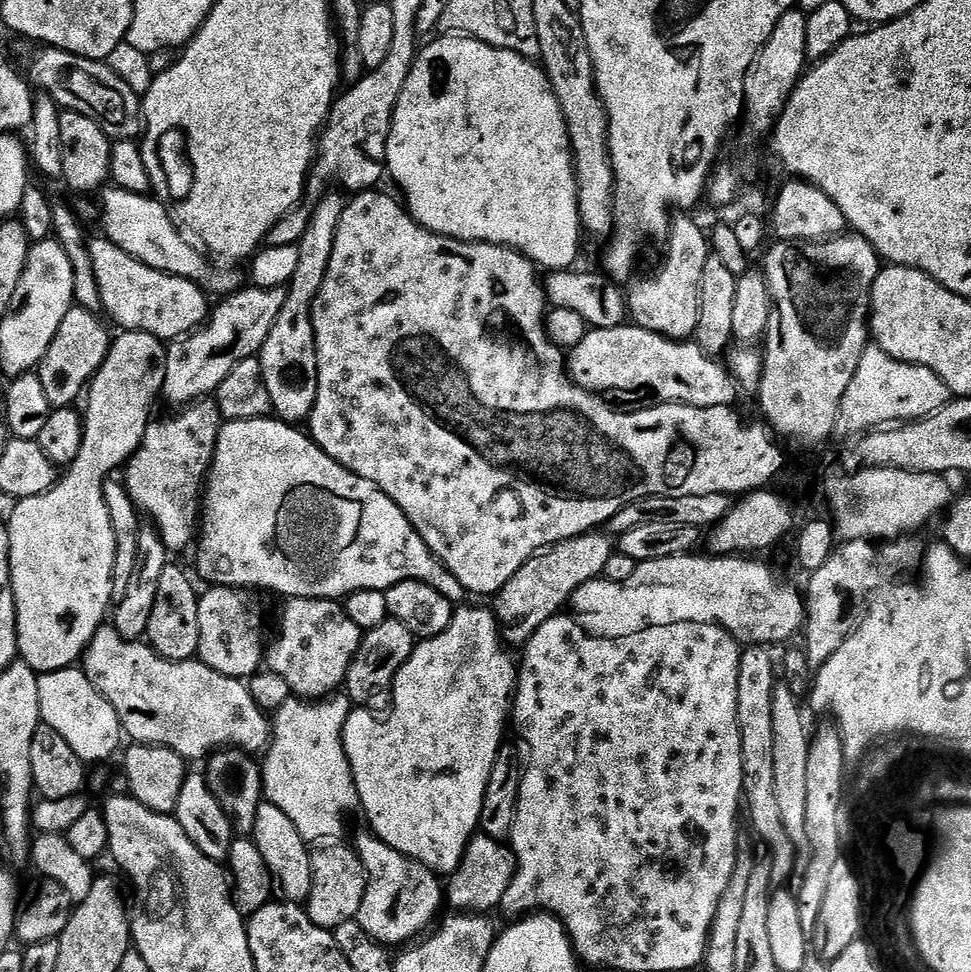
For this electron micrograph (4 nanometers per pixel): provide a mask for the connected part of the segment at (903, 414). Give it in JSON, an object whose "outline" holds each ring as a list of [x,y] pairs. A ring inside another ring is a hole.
{"outline":[[[869,346],[864,349],[858,362],[858,370],[854,370],[854,378],[850,378],[850,386],[846,386],[836,427],[841,433],[864,434],[877,426],[915,422],[934,415],[937,410],[948,405],[949,399],[946,382],[942,382],[938,374],[920,364],[907,364],[890,358],[890,354],[880,348]]]}

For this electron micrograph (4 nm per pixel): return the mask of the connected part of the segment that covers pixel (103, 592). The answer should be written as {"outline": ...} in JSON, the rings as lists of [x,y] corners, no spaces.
{"outline":[[[127,330],[119,333],[111,341],[111,348],[105,356],[96,375],[91,379],[91,383],[86,388],[86,399],[88,398],[88,409],[83,409],[84,417],[84,441],[78,450],[78,458],[67,469],[68,472],[57,479],[55,486],[48,492],[43,492],[37,496],[31,496],[17,503],[14,514],[7,517],[8,537],[10,538],[10,566],[12,567],[12,589],[16,599],[16,625],[18,626],[18,646],[20,647],[19,659],[25,660],[27,664],[39,666],[44,670],[53,670],[61,666],[72,666],[83,657],[88,649],[88,643],[94,638],[96,631],[105,623],[104,615],[109,615],[112,599],[112,571],[114,570],[114,554],[116,553],[116,543],[114,542],[114,526],[110,522],[110,510],[104,501],[104,482],[109,479],[110,474],[117,468],[123,469],[127,465],[128,459],[140,449],[142,438],[146,434],[148,425],[153,419],[152,407],[156,404],[156,399],[161,399],[164,391],[164,379],[166,378],[166,351],[165,341],[159,340],[156,336],[151,336],[149,332],[129,332]]]}

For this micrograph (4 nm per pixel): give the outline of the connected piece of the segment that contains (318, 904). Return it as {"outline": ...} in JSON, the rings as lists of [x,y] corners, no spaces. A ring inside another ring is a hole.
{"outline":[[[328,844],[312,855],[311,888],[304,909],[316,926],[328,931],[355,919],[361,910],[362,898],[368,885],[368,871],[355,849],[349,845]]]}

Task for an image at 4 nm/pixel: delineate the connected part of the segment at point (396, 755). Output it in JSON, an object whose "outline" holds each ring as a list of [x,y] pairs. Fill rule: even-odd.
{"outline":[[[465,603],[465,608],[455,609],[450,626],[442,630],[442,634],[429,636],[417,643],[416,649],[410,654],[408,661],[398,670],[396,681],[392,683],[392,703],[387,709],[388,717],[383,720],[383,715],[375,711],[357,707],[356,712],[349,711],[344,718],[344,749],[352,767],[356,789],[360,795],[362,812],[368,815],[371,831],[382,842],[389,844],[394,850],[406,854],[411,860],[417,860],[432,872],[447,878],[458,870],[464,857],[464,851],[473,836],[477,835],[480,828],[480,815],[482,802],[486,798],[486,786],[490,782],[490,770],[494,770],[494,762],[498,758],[500,749],[505,743],[504,727],[509,727],[510,713],[516,694],[518,683],[518,660],[512,657],[509,645],[504,643],[500,621],[497,620],[495,611],[491,607],[475,608],[474,605]]]}

